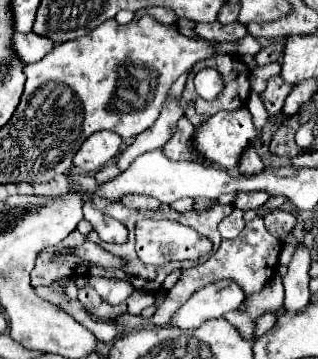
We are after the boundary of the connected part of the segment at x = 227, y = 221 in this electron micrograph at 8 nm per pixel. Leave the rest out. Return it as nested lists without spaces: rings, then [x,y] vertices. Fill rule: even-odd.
[[[233,208],[233,212],[219,222],[219,234],[221,234],[221,238],[235,238],[237,234],[241,234],[241,230],[245,228],[243,214],[245,214],[243,210]]]

